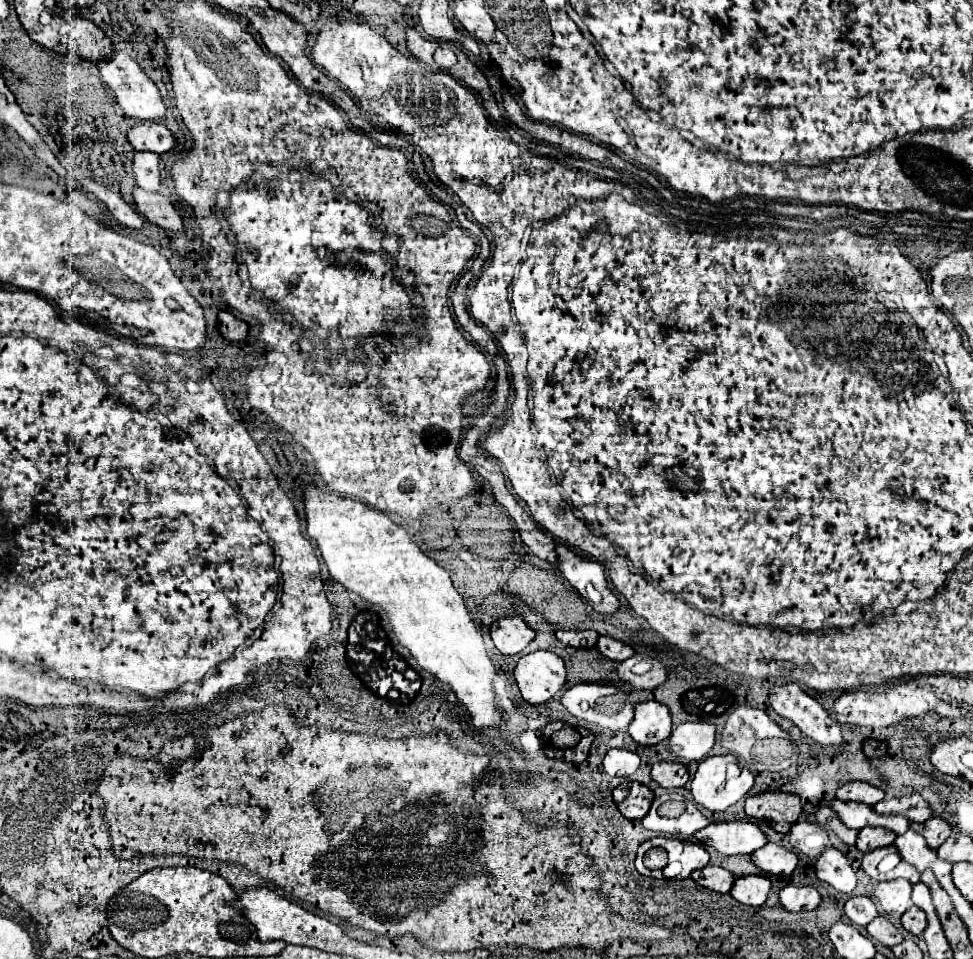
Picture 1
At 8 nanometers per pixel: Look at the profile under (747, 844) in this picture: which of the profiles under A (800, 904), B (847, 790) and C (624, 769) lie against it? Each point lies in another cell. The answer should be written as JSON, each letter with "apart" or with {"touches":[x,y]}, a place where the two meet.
{"A":"apart","B":"apart","C":"apart"}

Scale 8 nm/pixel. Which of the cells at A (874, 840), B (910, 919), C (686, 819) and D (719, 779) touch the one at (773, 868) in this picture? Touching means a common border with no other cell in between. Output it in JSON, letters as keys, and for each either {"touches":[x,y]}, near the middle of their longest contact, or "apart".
{"A":"apart","B":"apart","C":"apart","D":"apart"}

